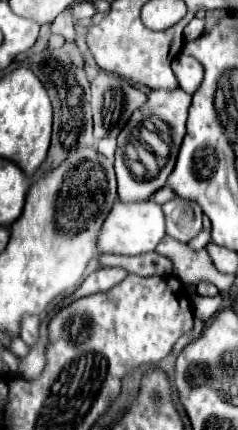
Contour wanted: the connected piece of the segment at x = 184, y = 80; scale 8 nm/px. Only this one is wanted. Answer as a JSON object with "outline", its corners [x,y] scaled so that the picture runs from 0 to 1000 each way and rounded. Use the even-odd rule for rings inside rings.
{"outline":[[[769,123],[727,137],[727,170],[752,188],[752,202],[786,216],[811,216],[853,188],[853,151],[819,133]]]}

